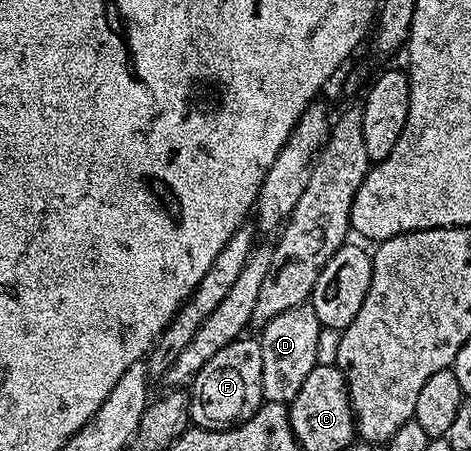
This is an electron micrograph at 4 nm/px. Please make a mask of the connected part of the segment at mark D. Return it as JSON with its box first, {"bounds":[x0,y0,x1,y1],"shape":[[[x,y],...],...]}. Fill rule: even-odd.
{"bounds":[259,302,321,405],"shape":[[[306,302],[283,314],[275,314],[260,329],[259,339],[263,350],[263,397],[270,404],[288,405],[299,394],[299,386],[307,379],[307,374],[317,365],[315,350],[319,348],[321,323],[312,303]]]}

